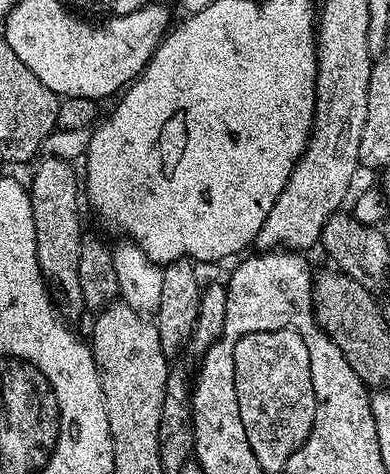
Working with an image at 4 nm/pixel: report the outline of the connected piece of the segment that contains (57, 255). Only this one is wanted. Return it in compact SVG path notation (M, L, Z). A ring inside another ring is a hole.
M50 155L44 158L43 162L40 160L34 166L35 174L29 180L37 263L47 292L51 294L52 305L64 318L75 317L85 309L81 279L77 275L77 263L81 263L81 241L85 236L83 225L79 222L81 181L75 178L75 169L71 166L74 164L68 158Z

